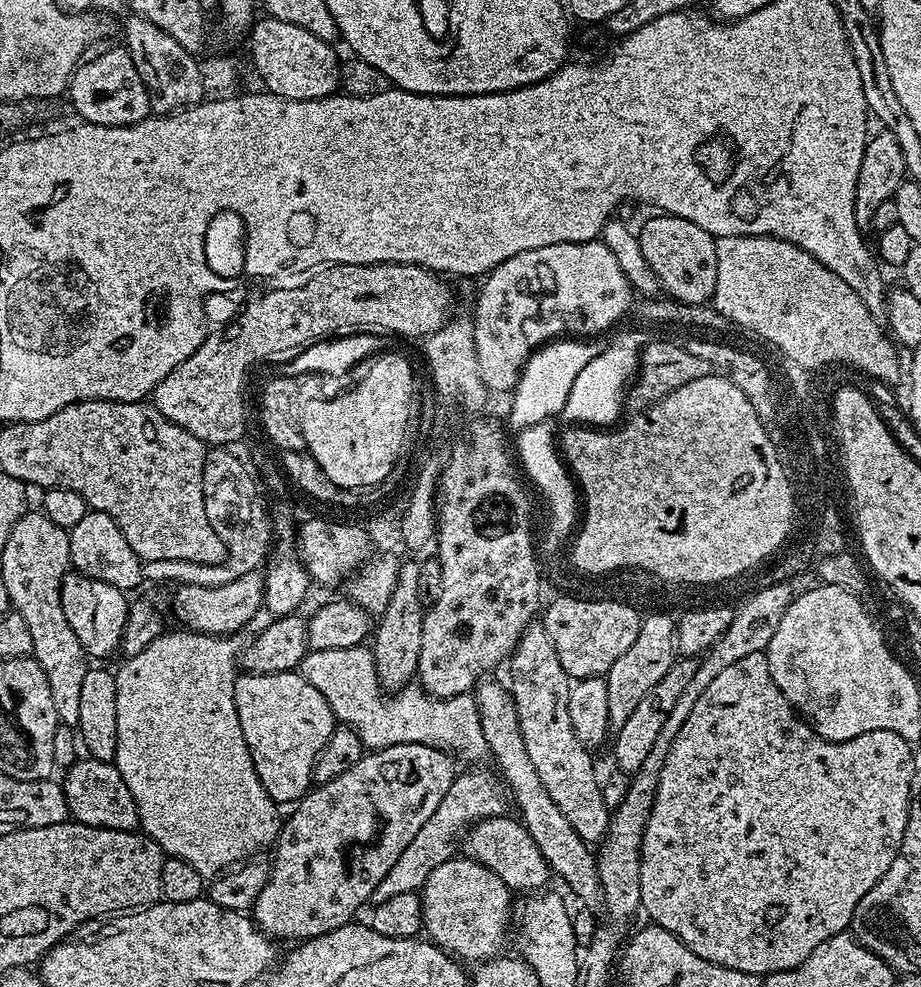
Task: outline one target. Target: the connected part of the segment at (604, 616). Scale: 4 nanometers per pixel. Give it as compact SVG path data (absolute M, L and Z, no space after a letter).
M560 594L557 600L547 601L542 612L542 623L554 650L558 650L558 662L573 681L591 676L604 676L626 654L626 649L638 638L642 619L631 603L611 600L575 600L572 594Z

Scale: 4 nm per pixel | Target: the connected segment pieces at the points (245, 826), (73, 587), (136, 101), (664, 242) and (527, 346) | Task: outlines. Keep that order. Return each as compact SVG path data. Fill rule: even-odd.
M165 631L163 636L154 638L154 642L150 642L150 646L142 650L142 654L127 657L123 661L125 664L120 669L115 669L114 675L118 686L118 746L114 763L118 774L122 774L122 782L126 782L126 790L130 790L130 798L134 798L134 806L140 819L139 827L144 835L158 842L158 846L162 846L165 857L190 862L190 866L194 866L198 874L205 878L215 878L221 872L226 872L229 868L255 857L252 855L262 851L267 844L268 847L275 845L280 834L282 812L270 798L270 794L266 794L258 778L258 770L254 770L254 762L250 758L246 738L242 734L242 722L238 722L234 686L238 675L238 657L250 639L249 633L243 631L234 632L230 636L207 636L201 632L175 631Z
M75 570L69 571L62 582L62 611L66 613L66 622L74 630L78 642L82 642L89 657L108 656L119 647L124 633L128 606L130 603L125 589L115 588L106 582L98 582L98 578L84 576Z
M127 47L108 48L93 60L85 59L72 74L68 83L67 99L72 99L72 108L86 124L98 126L130 126L148 119L152 112L150 98L142 78L132 61Z
M652 215L656 216L650 217L638 228L638 235L642 254L646 257L646 262L650 262L650 270L654 270L661 289L671 299L682 303L709 303L718 286L717 237L681 216Z
M587 240L581 244L574 242L562 242L554 246L538 246L538 250L526 250L522 254L514 254L506 262L502 262L497 268L492 269L487 276L483 277L480 293L476 296L476 312L471 313L472 325L474 326L474 346L478 350L478 368L482 370L482 382L486 382L489 393L496 392L511 393L519 382L523 374L524 364L532 356L532 353L543 347L545 344L563 337L565 334L571 334L576 338L596 338L607 330L611 324L616 324L624 316L624 311L628 308L628 303L634 299L632 285L629 284L626 274L622 274L622 266L618 266L618 258L610 254L610 246L606 246L603 240Z

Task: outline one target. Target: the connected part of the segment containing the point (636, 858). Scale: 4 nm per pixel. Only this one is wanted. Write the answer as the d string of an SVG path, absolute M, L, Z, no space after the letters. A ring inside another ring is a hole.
M785 582L774 585L757 587L753 596L748 596L732 613L730 626L713 642L711 648L703 653L699 659L690 683L678 694L678 702L674 702L674 710L666 718L662 731L658 734L650 754L642 761L642 766L631 773L632 781L626 798L622 798L622 806L618 806L611 813L608 821L608 833L604 835L602 843L596 852L596 865L600 879L600 895L602 897L602 912L605 912L616 924L624 924L635 912L641 911L640 906L640 847L644 837L644 827L650 818L650 810L654 806L654 798L658 790L658 782L662 774L662 766L666 762L666 754L670 754L670 746L674 738L678 738L678 730L682 730L682 722L690 718L690 710L694 710L694 702L702 698L706 686L726 670L726 666L734 666L741 658L749 654L767 653L770 638L774 630L778 630L778 622L782 622L782 614L796 599L797 589Z

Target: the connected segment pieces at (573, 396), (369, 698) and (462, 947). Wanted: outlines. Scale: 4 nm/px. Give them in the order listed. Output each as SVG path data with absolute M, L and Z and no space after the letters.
M628 330L620 333L612 342L608 342L600 356L588 363L576 378L566 399L562 413L566 423L578 426L586 425L595 428L606 428L613 425L614 421L623 411L623 401L628 383L639 367L641 350L648 344L649 333L642 330Z
M367 647L309 651L298 671L306 678L306 682L310 682L310 686L314 686L314 690L318 690L318 694L322 694L322 698L326 698L337 721L356 731L365 749L421 744L451 750L453 753L460 752L461 761L480 760L489 755L475 695L465 694L439 700L419 686L409 686L387 696L385 689L380 687L376 660Z
M460 854L455 858L442 862L428 878L422 891L420 901L424 907L424 927L427 939L433 944L443 948L457 961L476 960L483 962L499 957L504 944L504 931L510 928L510 909L514 904L513 893L504 885L502 878L494 874L486 866L482 866L476 860L469 860L467 856Z

